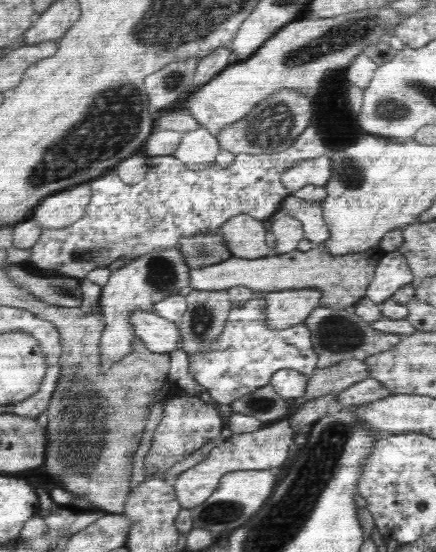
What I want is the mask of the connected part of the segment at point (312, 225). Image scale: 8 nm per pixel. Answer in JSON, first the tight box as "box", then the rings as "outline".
{"box":[281,194,329,245],"outline":[[[290,194],[282,201],[281,209],[287,209],[289,211],[287,214],[302,222],[305,238],[314,245],[329,238],[329,231],[323,218],[323,206],[320,203],[304,201]]]}

